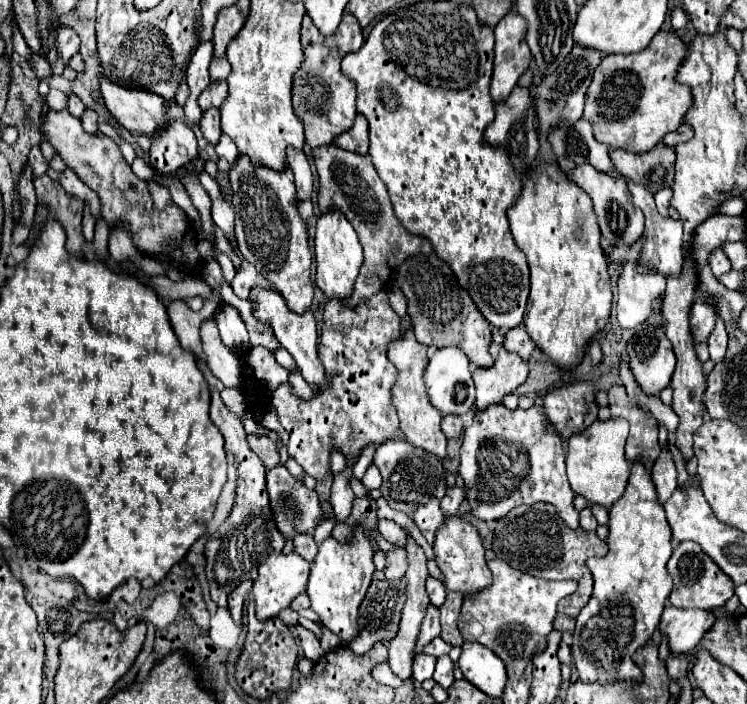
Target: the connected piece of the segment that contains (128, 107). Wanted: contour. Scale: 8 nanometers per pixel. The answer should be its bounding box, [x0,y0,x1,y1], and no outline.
[99,74,169,136]

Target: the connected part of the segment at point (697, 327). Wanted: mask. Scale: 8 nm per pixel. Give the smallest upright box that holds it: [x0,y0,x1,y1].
[691,298,717,342]

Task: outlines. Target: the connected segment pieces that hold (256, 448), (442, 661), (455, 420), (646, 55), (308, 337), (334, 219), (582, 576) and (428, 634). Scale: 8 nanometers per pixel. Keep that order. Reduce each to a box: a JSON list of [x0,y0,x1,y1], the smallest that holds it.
[[247,434,279,470],[433,656,453,688],[441,414,463,440],[585,30,693,152],[249,288,329,390],[315,212,363,300],[493,502,609,618],[413,604,441,656]]

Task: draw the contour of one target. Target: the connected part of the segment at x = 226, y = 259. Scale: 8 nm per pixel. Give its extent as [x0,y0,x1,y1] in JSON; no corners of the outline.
[216,252,234,284]

